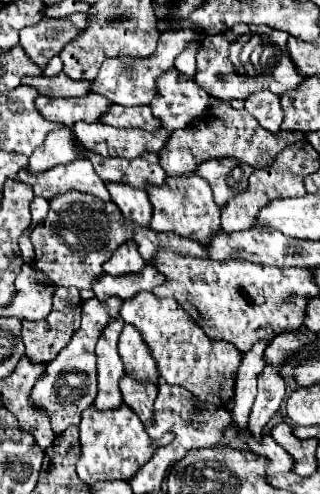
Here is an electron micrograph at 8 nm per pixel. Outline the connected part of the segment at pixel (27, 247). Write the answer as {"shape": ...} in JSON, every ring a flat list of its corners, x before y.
{"shape":[[25,231,23,237,19,237,19,249,21,249,23,261,25,261,25,263,33,263,35,253,33,253,33,245,31,245,31,241,29,241,29,231]]}

